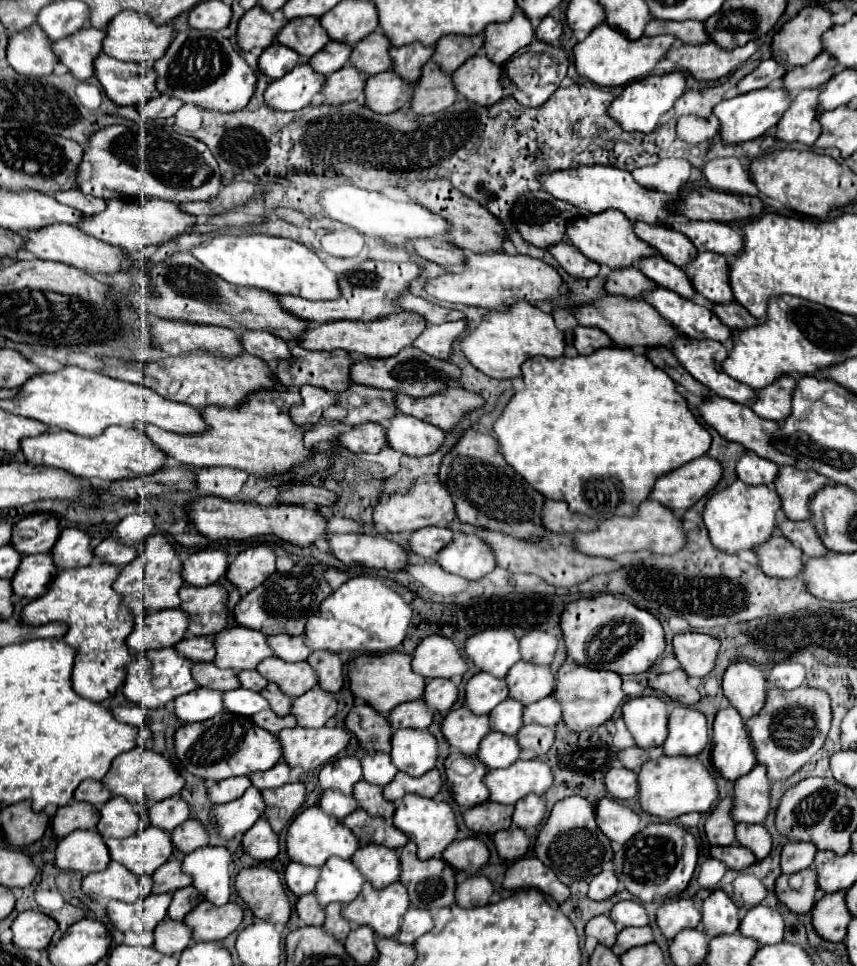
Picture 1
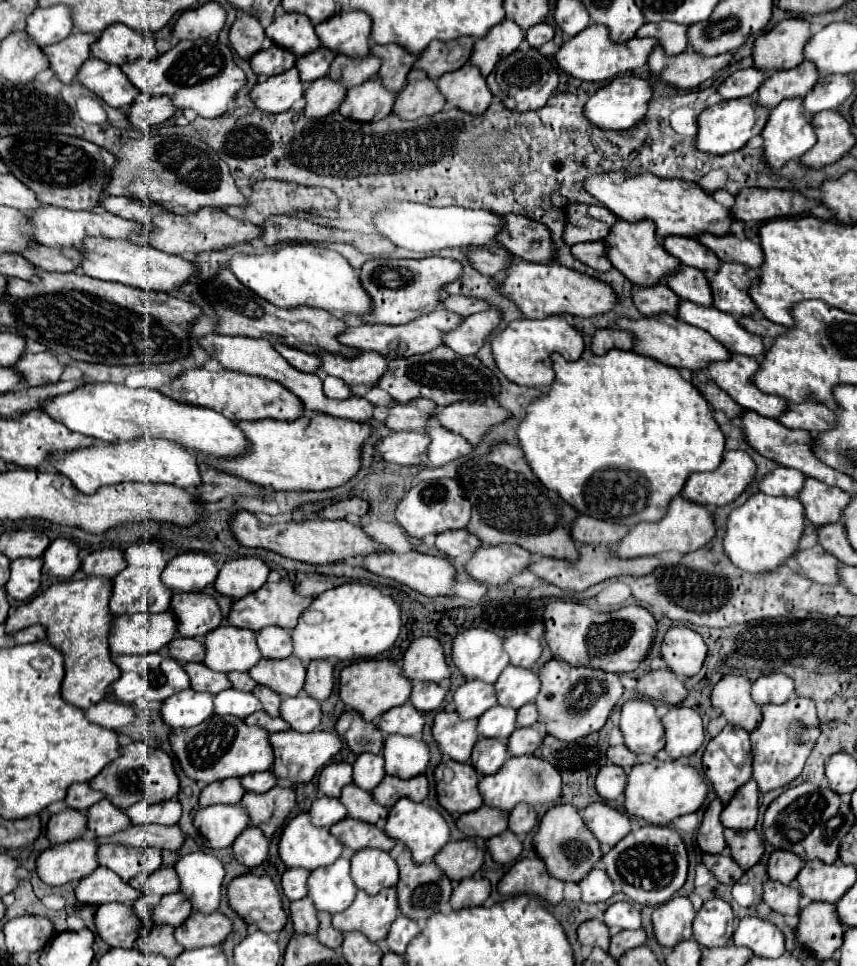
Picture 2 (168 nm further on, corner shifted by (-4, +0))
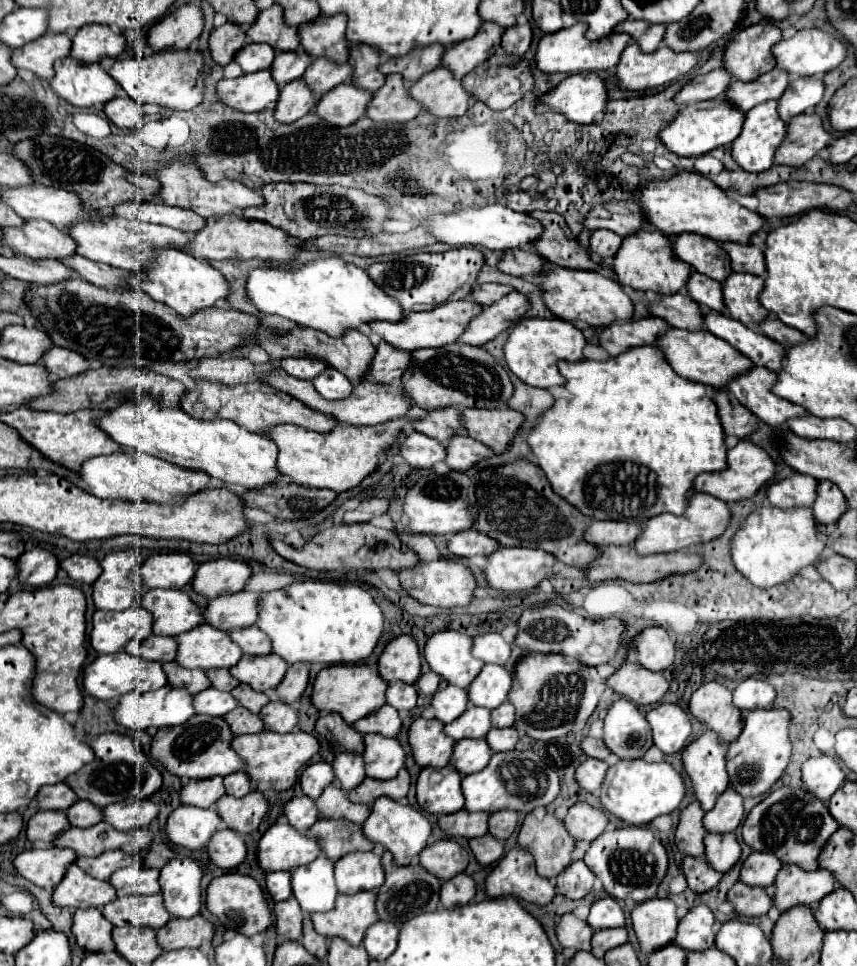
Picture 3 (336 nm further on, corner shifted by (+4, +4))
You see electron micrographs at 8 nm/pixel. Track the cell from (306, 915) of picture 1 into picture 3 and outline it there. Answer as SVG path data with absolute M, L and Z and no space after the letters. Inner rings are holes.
M289 897L281 903L275 903L275 919L277 919L277 933L283 939L301 939L301 921L303 921L303 911L297 903L295 897Z

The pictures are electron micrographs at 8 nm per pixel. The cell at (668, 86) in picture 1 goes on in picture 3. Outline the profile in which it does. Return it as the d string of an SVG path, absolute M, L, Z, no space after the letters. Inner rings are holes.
M581 73L581 75L567 77L559 87L555 87L547 95L539 97L539 101L541 101L541 105L537 107L537 111L549 111L549 109L561 111L569 121L589 125L589 123L595 123L597 115L605 113L609 95L607 95L605 81L601 77L597 77L597 73Z

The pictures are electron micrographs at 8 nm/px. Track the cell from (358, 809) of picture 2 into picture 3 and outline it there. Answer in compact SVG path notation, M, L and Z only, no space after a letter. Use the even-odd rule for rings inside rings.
M329 785L321 793L321 797L317 799L317 807L321 807L321 815L327 819L347 819L357 825L363 825L371 815L369 805L349 801L347 793L337 785Z

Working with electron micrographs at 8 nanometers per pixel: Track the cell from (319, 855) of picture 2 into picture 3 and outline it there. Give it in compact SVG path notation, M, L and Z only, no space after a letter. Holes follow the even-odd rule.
M287 821L273 823L257 845L257 857L263 871L293 871L321 855L315 839L297 831Z

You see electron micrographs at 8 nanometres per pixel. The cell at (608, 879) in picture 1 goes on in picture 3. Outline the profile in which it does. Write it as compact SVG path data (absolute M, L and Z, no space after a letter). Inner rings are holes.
M573 861L571 867L557 877L557 887L569 899L583 899L593 891L595 879L595 873L583 861Z

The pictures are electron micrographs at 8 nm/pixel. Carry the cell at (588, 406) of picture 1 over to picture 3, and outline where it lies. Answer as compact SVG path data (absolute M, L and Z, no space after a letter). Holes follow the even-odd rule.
M631 347L605 361L559 361L557 367L565 377L565 389L569 395L555 399L555 403L539 415L527 435L527 443L553 491L583 515L637 525L665 511L681 515L693 479L703 471L721 471L727 467L723 429L707 387L677 375L657 347Z

